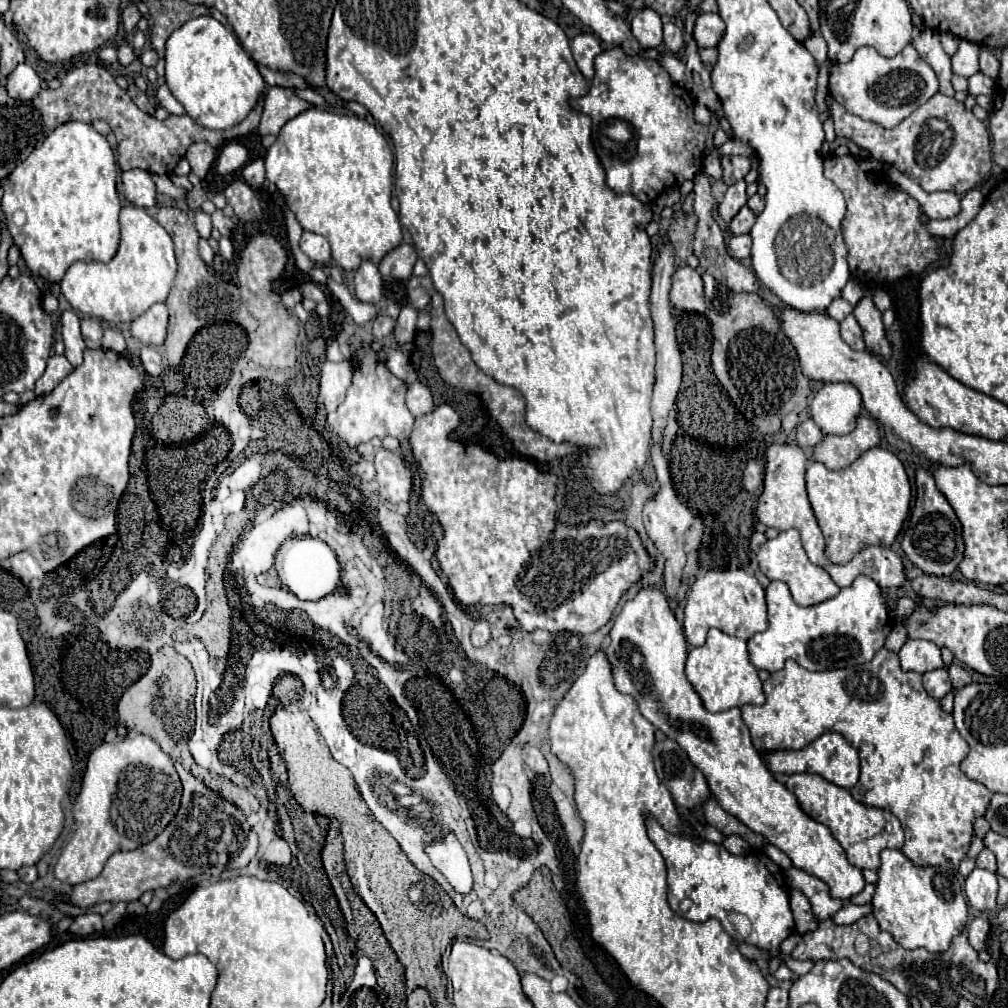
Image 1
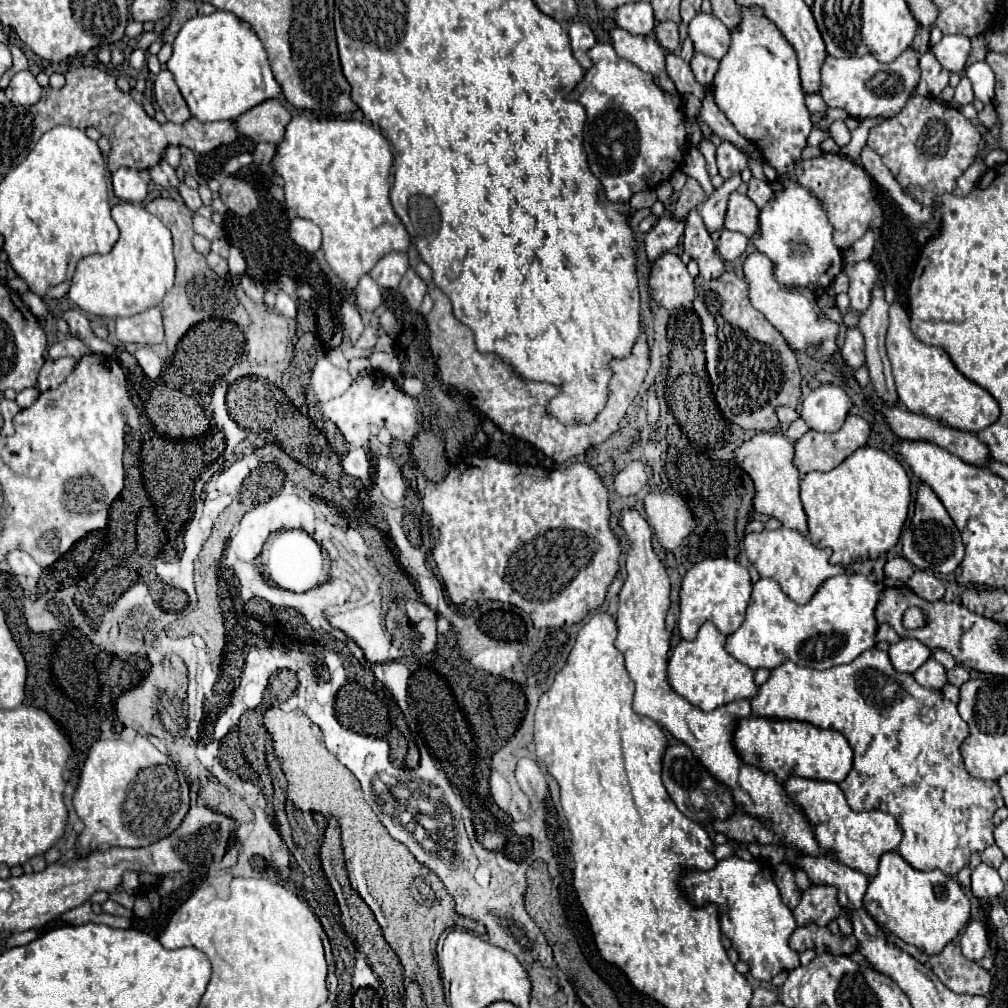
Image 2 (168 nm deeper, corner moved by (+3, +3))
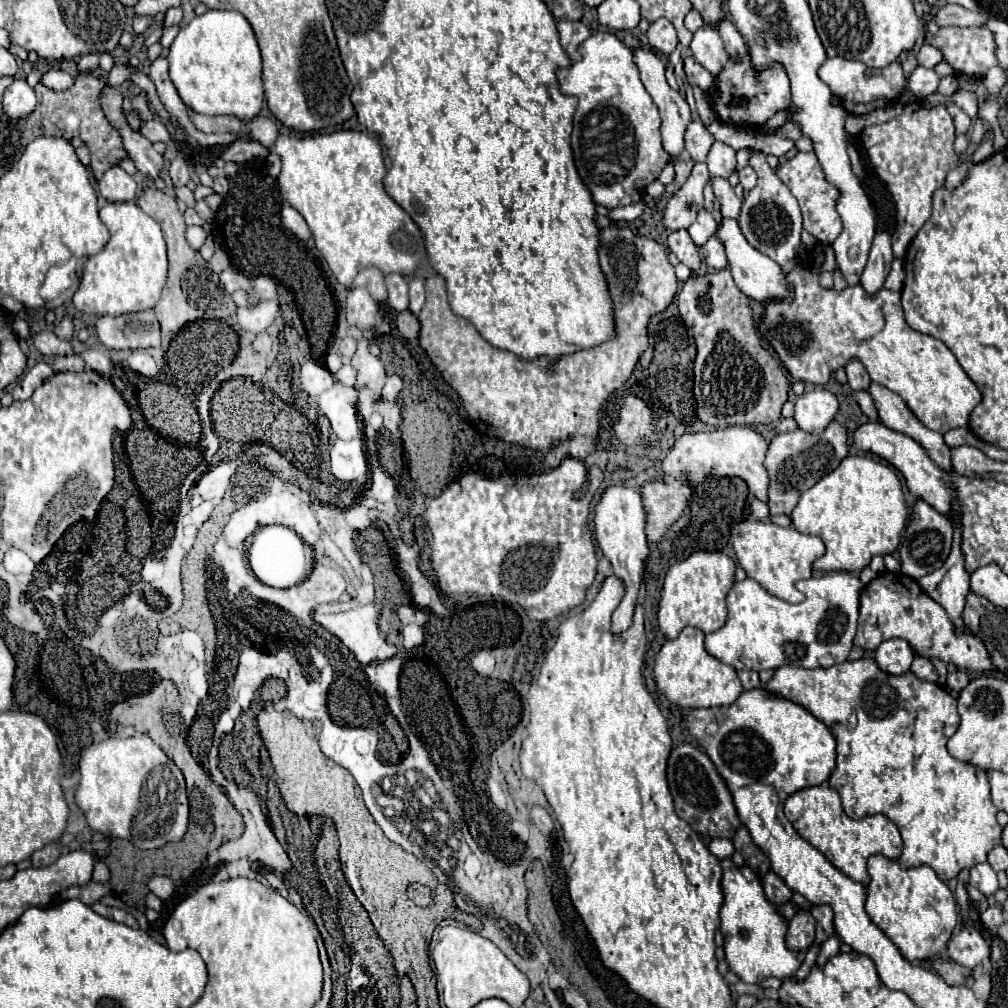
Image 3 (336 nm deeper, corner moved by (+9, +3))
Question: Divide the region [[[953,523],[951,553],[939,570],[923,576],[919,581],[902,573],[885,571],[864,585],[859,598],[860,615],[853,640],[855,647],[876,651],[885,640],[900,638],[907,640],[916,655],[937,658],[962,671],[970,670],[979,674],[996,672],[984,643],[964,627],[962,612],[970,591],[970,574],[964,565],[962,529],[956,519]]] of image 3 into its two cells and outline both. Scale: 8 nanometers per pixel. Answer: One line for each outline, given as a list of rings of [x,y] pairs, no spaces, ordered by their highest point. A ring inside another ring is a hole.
[[[953,520],[954,533],[951,553],[943,566],[927,576],[923,576],[918,584],[935,602],[945,608],[956,631],[964,629],[962,620],[963,607],[970,591],[970,574],[967,573],[962,553],[962,529],[958,521]]]
[[[885,571],[878,574],[869,584],[864,585],[859,598],[859,620],[855,647],[865,651],[876,651],[885,640],[903,639],[913,648],[916,655],[925,658],[937,658],[945,664],[953,664],[962,671],[974,671],[979,674],[996,672],[991,655],[978,636],[969,629],[956,631],[945,608],[927,595],[917,580],[902,573]]]

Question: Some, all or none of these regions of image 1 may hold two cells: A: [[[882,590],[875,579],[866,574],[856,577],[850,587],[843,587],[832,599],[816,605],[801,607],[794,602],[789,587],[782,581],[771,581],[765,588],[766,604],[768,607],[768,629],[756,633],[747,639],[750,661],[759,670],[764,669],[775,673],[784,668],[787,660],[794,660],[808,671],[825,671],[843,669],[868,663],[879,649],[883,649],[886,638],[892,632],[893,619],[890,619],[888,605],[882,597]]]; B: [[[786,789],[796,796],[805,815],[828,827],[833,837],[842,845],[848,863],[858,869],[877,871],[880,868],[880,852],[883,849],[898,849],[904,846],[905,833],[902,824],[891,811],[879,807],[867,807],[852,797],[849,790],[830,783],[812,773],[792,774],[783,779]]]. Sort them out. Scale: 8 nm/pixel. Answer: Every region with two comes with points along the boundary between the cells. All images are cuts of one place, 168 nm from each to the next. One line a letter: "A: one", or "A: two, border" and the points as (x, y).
A: one
B: one

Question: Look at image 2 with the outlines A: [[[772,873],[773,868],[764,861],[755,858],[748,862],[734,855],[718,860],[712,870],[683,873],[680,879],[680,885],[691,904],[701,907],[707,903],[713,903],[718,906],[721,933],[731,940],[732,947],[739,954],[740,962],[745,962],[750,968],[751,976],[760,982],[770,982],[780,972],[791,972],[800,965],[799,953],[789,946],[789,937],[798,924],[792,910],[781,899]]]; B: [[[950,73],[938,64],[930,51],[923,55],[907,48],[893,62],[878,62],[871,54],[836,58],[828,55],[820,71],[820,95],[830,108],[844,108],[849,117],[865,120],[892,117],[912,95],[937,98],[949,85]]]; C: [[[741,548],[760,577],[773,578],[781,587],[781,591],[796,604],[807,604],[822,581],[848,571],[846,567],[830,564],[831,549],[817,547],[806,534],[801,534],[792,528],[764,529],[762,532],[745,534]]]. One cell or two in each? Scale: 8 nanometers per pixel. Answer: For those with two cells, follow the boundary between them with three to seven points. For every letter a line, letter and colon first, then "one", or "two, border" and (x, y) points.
A: one
B: two, border (920, 55), (918, 60), (919, 76), (912, 90), (913, 94)
C: one

